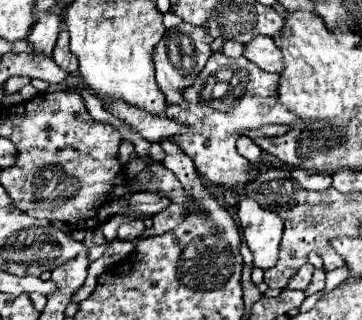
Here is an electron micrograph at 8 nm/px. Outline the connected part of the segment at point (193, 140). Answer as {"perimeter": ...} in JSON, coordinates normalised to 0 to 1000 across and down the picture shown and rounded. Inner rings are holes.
{"perimeter":[[[594,163],[577,175],[566,206],[671,206],[666,219],[649,219],[633,244],[638,275],[627,300],[644,300],[644,331],[627,350],[594,344],[588,331],[566,325],[561,306],[588,300],[588,269],[599,256],[566,256],[561,231],[544,238],[544,256],[522,275],[500,281],[500,300],[511,313],[511,338],[478,325],[461,338],[461,369],[483,375],[489,388],[517,394],[528,413],[478,419],[467,438],[489,444],[500,469],[533,500],[544,538],[561,550],[561,563],[616,581],[616,588],[677,588],[688,575],[688,506],[677,494],[649,494],[649,444],[666,431],[666,413],[682,400],[721,400],[732,388],[804,388],[820,375],[809,350],[798,350],[768,313],[768,253],[773,234],[732,225],[710,213],[693,188],[660,175],[660,181],[627,181],[610,163]]]}

